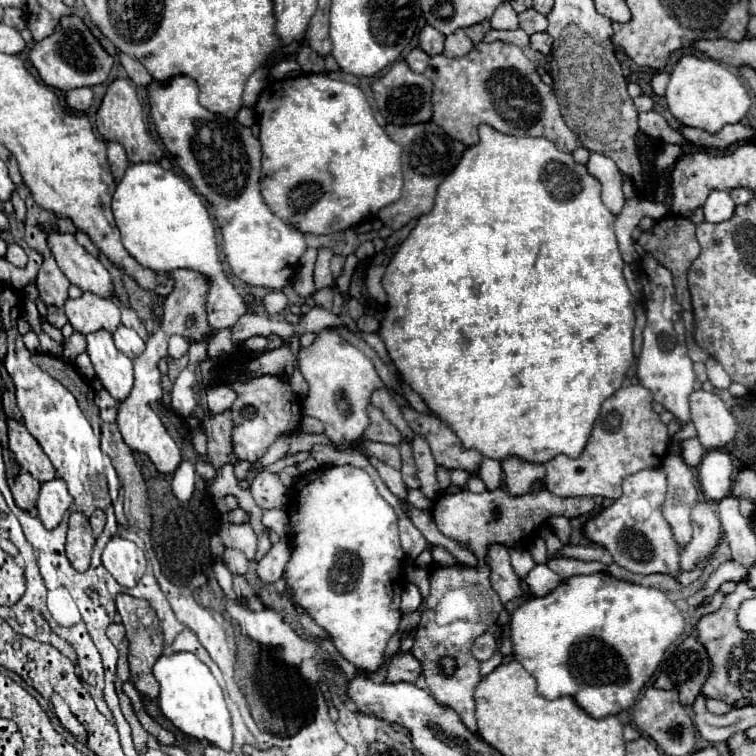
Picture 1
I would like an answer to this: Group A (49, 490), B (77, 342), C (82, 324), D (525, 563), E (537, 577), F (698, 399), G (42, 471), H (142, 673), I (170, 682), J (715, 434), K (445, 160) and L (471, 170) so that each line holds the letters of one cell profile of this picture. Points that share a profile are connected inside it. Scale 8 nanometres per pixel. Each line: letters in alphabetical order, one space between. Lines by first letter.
A
B
C
D
E
F J
G
H
I
K
L

